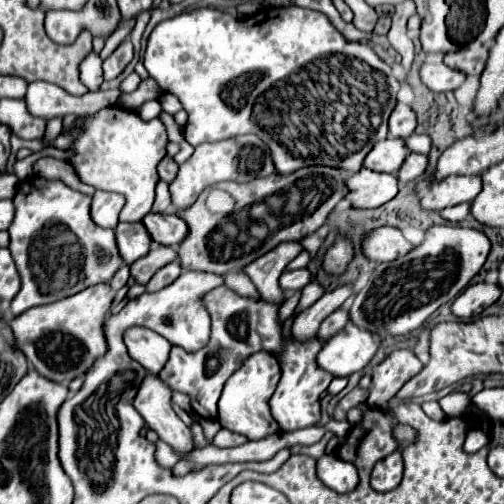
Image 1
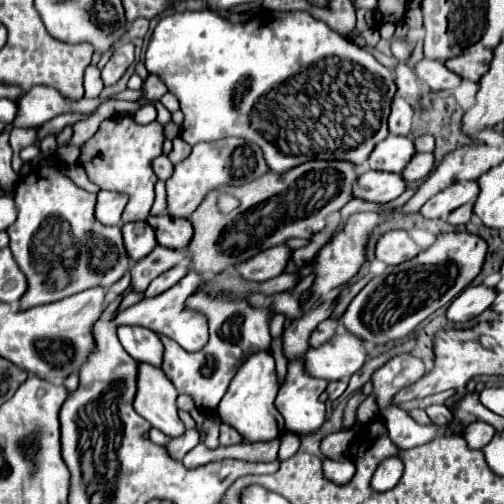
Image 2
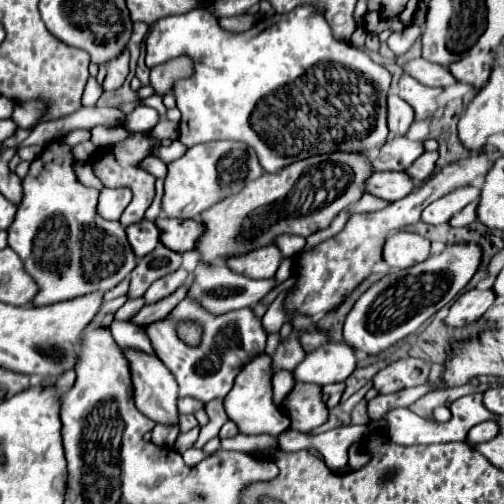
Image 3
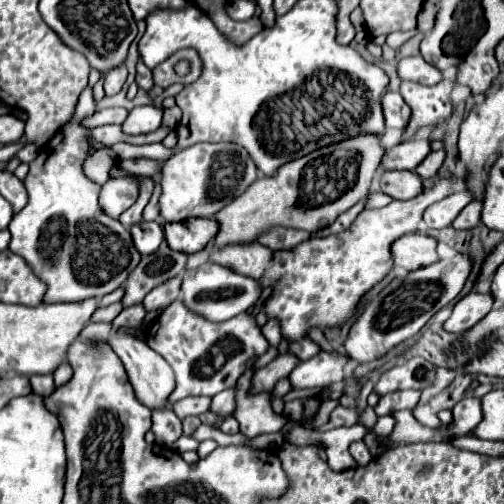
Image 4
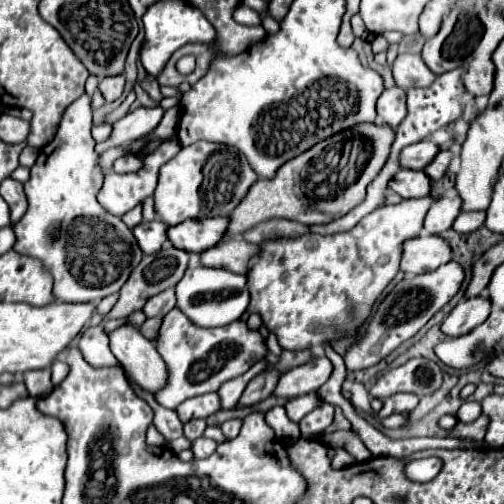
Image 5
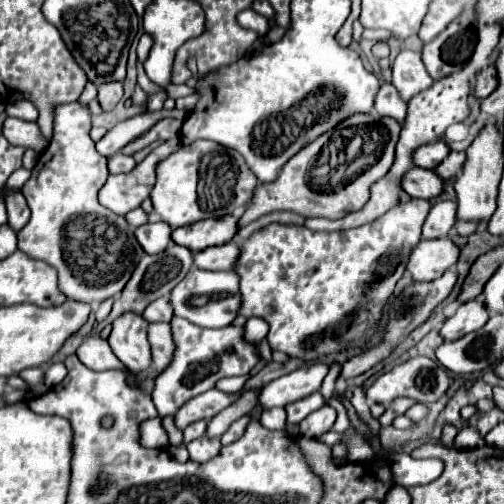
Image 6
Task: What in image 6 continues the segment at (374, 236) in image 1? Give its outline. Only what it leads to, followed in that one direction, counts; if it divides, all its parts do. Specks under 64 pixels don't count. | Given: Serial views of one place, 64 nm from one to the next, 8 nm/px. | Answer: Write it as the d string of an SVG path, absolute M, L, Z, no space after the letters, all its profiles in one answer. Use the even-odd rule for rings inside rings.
M420 240L410 256L408 270L416 282L436 280L436 276L442 276L448 268L454 268L458 258L460 248L452 240Z

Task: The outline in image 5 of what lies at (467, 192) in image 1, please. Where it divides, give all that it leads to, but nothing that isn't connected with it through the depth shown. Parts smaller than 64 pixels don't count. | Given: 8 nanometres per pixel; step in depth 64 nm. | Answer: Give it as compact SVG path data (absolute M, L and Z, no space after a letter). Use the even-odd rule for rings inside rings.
M440 198L436 200L428 214L426 214L426 220L424 220L424 230L428 234L442 234L446 230L452 228L454 220L458 218L460 214L460 198Z

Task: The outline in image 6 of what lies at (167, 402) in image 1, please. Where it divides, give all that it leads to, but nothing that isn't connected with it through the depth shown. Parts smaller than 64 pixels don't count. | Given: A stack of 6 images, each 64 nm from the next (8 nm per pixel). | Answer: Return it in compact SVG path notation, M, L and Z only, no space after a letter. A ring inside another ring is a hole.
M124 312L112 322L112 334L108 338L112 352L120 362L134 374L146 370L152 362L150 342L148 342L148 322L144 316L134 312Z

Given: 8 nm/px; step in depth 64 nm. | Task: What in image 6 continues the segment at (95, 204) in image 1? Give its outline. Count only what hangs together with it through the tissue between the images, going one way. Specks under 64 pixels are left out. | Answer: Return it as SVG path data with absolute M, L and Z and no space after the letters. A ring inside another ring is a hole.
M178 138L166 140L158 148L154 148L132 172L108 176L108 180L102 186L100 196L98 196L100 204L122 216L126 212L138 208L148 198L148 194L156 182L156 174L154 174L156 164L162 158L166 158L168 154L172 154L174 150L178 150L180 146L182 146L182 142Z

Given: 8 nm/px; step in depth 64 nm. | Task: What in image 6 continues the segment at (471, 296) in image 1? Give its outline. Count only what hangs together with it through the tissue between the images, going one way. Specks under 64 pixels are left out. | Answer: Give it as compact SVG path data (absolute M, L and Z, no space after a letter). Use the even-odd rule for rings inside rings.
M480 300L464 302L464 304L460 304L458 312L444 322L440 336L444 342L454 342L464 334L476 332L478 328L482 328L486 324L486 320L488 320L488 312Z

